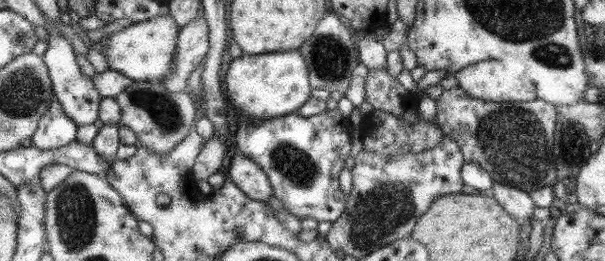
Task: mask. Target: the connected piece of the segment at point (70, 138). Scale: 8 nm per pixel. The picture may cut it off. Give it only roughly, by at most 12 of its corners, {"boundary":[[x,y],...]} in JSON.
{"boundary":[[52,94],[38,121],[31,146],[38,150],[67,146],[76,125],[62,113]]}

